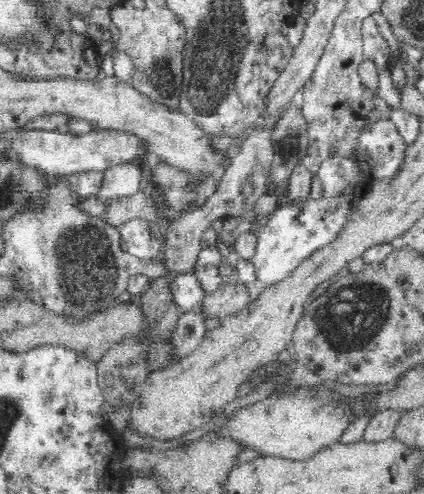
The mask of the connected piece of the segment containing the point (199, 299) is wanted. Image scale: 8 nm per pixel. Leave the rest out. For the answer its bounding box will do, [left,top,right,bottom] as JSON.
[170,273,206,312]

